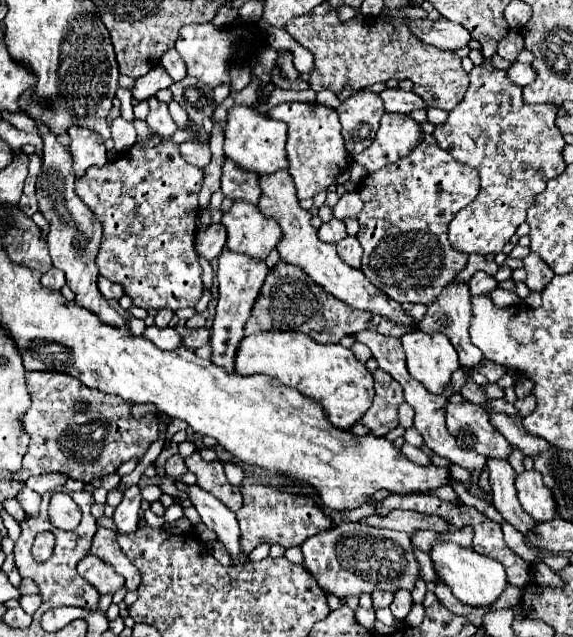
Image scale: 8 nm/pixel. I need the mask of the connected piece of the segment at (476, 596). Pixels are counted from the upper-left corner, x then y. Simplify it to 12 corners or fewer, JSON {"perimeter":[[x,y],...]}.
{"perimeter":[[437,541],[429,557],[457,599],[491,605],[507,587],[495,559]]}

